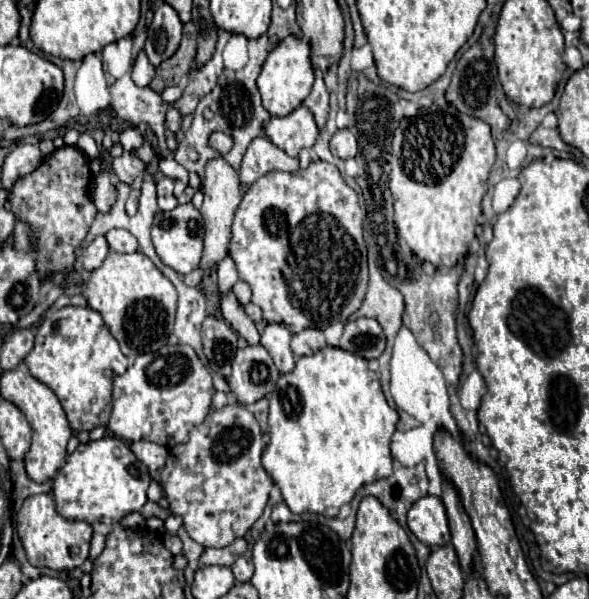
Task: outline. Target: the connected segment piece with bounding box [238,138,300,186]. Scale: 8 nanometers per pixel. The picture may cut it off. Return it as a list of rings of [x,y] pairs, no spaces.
[[[266,138],[252,140],[252,144],[248,146],[248,150],[242,158],[240,170],[238,170],[240,184],[252,186],[260,176],[264,176],[272,170],[282,170],[282,172],[296,174],[300,170],[300,164],[298,164],[296,158],[284,156],[284,152],[280,152],[280,148],[276,148]]]

